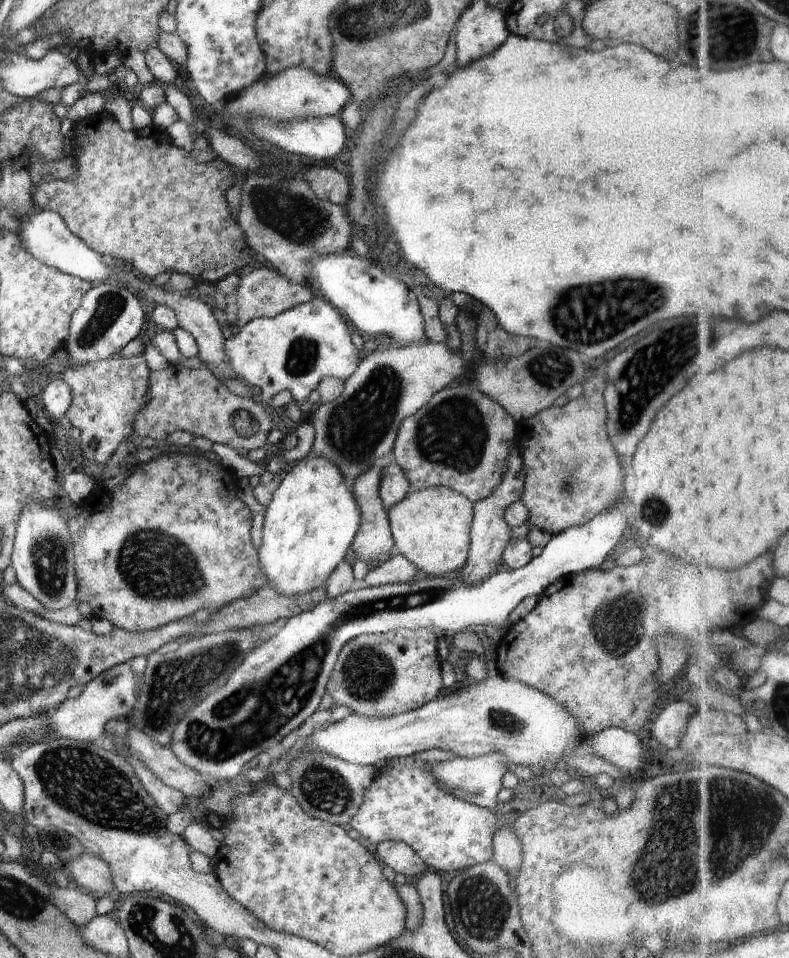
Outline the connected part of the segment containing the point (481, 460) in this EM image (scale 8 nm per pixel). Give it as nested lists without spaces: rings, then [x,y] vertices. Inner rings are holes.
[[[458,386],[458,388],[443,388],[440,392],[437,392],[425,404],[416,414],[405,418],[399,426],[395,445],[393,448],[394,460],[397,465],[404,471],[406,477],[410,481],[411,490],[422,490],[428,487],[446,487],[455,490],[468,498],[473,503],[481,501],[482,499],[488,498],[495,490],[500,486],[501,477],[507,468],[507,458],[510,451],[510,442],[514,440],[516,436],[517,422],[508,414],[500,404],[495,400],[492,400],[489,396],[486,396],[482,391],[472,390],[470,386]]]

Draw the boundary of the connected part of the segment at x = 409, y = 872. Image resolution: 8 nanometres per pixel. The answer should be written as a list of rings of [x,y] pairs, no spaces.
[[[384,841],[377,844],[375,856],[382,865],[390,866],[394,872],[405,874],[410,881],[429,870],[420,855],[402,841]]]

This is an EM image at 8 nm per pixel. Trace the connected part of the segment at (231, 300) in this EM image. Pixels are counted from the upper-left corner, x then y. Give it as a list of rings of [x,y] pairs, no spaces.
[[[257,264],[240,274],[236,290],[235,295],[226,296],[227,305],[224,312],[229,326],[243,327],[247,322],[260,317],[278,316],[280,313],[294,308],[297,304],[312,301],[317,296],[313,290],[286,280],[275,269]]]

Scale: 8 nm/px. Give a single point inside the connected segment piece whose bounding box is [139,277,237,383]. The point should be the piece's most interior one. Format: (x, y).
(194, 316)

